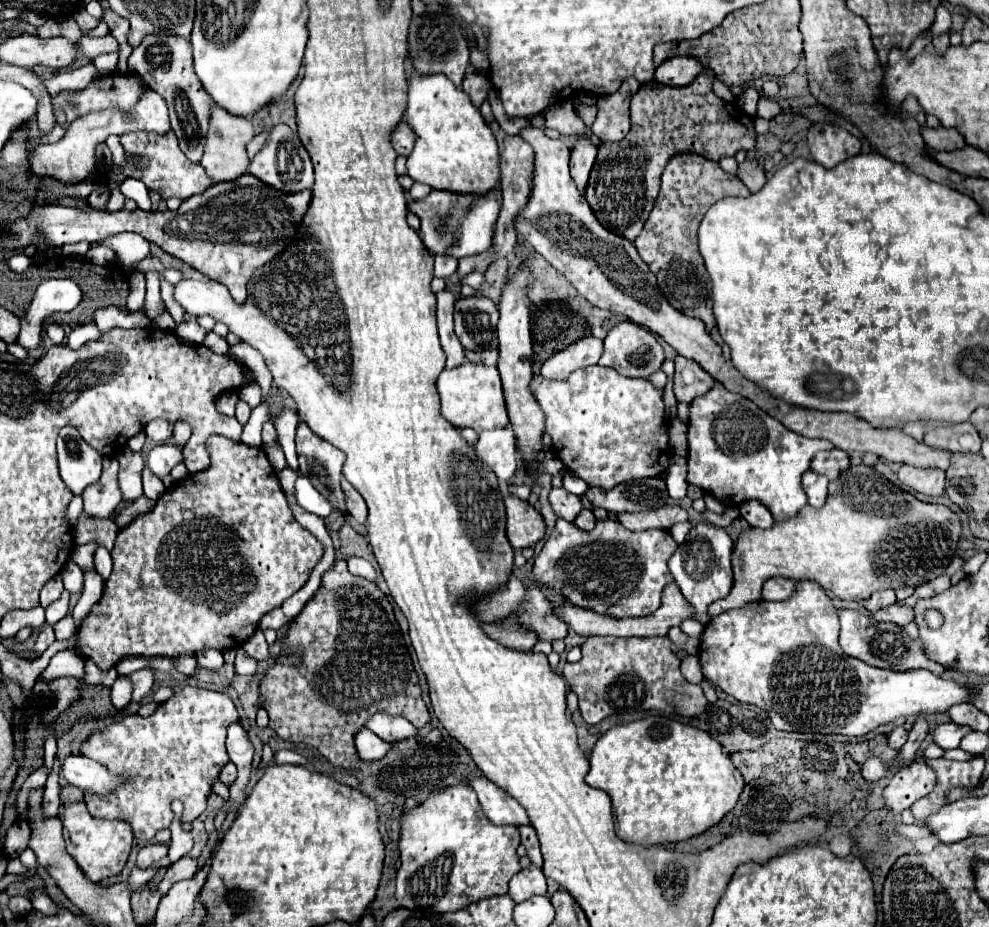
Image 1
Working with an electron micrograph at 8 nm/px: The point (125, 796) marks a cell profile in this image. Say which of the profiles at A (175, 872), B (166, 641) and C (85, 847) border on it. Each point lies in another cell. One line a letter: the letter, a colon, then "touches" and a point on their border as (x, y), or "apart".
A: apart
B: apart
C: touches (109, 819)

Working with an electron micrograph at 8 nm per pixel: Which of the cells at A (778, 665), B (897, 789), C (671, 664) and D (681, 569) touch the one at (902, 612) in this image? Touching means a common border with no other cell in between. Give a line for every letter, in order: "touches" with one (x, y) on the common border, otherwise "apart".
A: apart
B: apart
C: apart
D: apart

